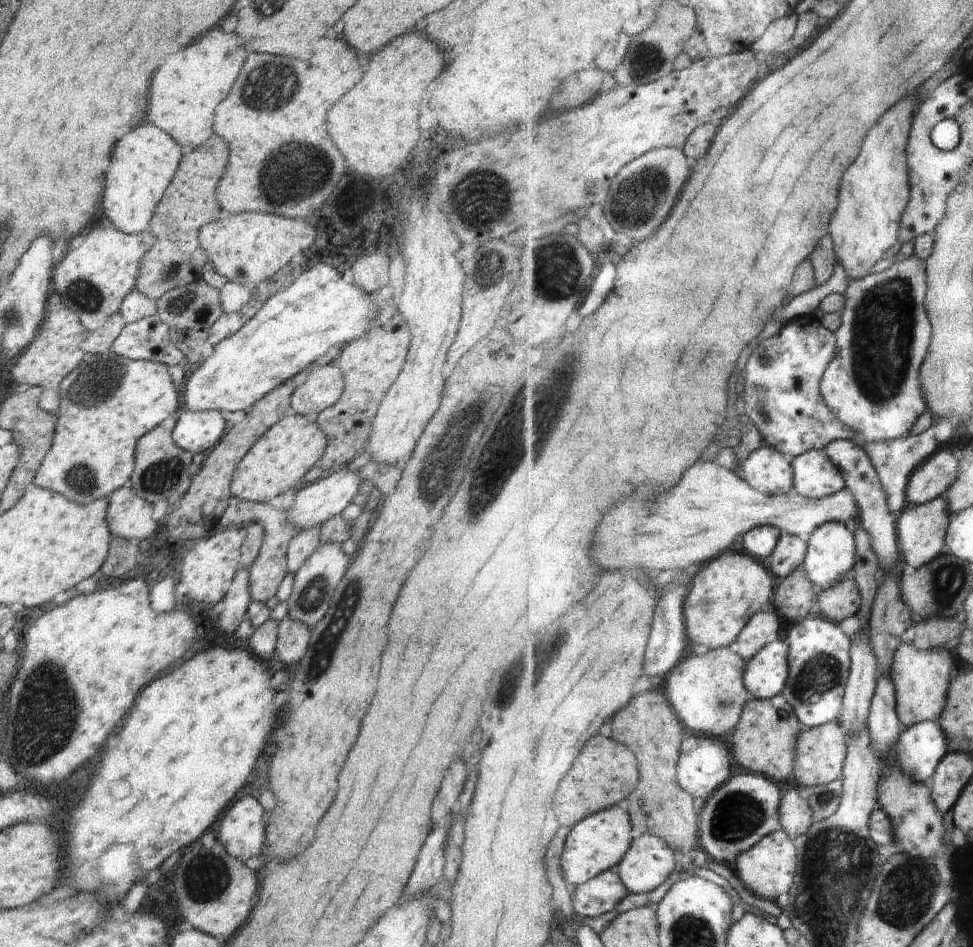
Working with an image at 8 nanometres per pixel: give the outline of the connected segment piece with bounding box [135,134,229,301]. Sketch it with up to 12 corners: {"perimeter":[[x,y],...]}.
{"perimeter":[[229,148],[182,156],[150,221],[135,288],[157,301],[201,279],[198,235],[223,217]]}

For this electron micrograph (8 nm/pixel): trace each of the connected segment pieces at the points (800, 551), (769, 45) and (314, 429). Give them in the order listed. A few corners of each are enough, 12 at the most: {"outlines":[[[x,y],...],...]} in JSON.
{"outlines":[[[783,534],[770,558],[771,569],[787,578],[803,568],[805,537]],[[800,14],[776,20],[752,46],[758,54],[778,52],[792,42]],[[289,412],[238,463],[232,496],[297,488],[322,458],[317,422]]]}

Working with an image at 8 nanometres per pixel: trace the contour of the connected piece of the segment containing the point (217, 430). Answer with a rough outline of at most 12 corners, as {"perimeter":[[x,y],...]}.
{"perimeter":[[183,409],[171,431],[193,455],[212,448],[229,424],[220,411]]}

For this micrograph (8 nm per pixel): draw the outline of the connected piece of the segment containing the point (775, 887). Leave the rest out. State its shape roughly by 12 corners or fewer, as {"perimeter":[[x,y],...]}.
{"perimeter":[[766,836],[737,872],[754,895],[778,902],[797,884],[795,838]]}

